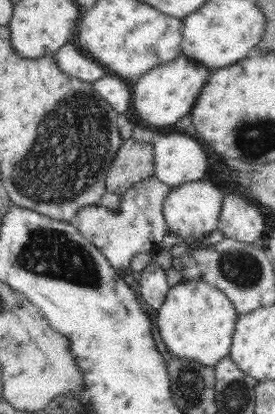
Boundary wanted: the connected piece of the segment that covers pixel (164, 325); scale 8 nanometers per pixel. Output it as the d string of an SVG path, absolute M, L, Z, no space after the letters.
M198 279L182 280L170 287L157 313L157 327L163 343L173 356L196 361L205 367L214 367L230 355L232 335L239 315L220 289Z

